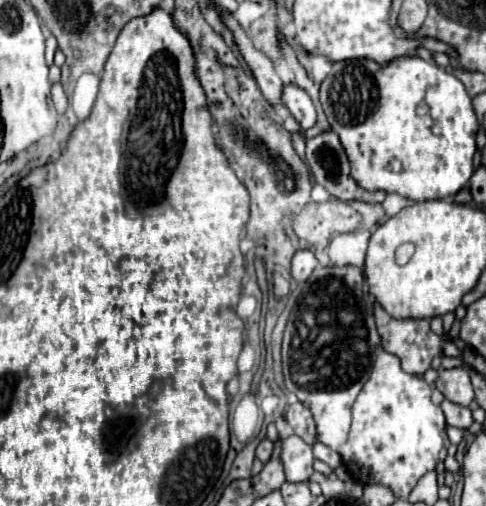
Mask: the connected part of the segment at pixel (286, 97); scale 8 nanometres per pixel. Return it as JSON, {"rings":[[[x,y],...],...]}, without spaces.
{"rings":[[[288,83],[284,85],[282,91],[282,105],[294,115],[294,119],[300,123],[302,129],[308,129],[316,123],[316,109],[314,103],[310,99],[310,95],[300,89],[296,83]]]}

